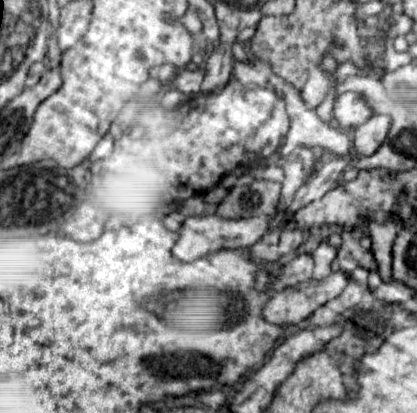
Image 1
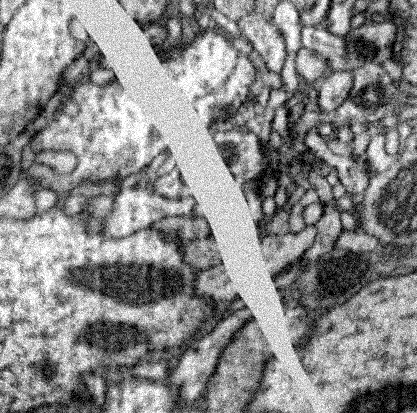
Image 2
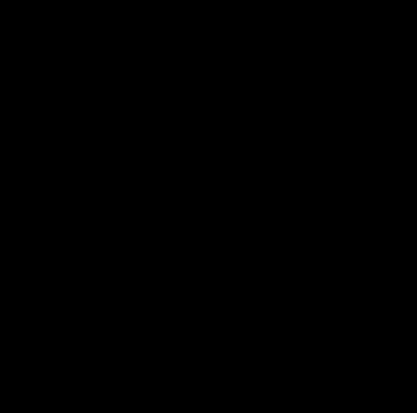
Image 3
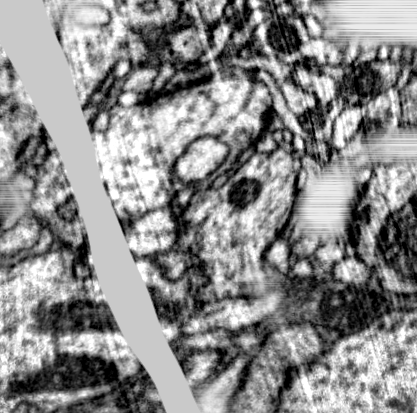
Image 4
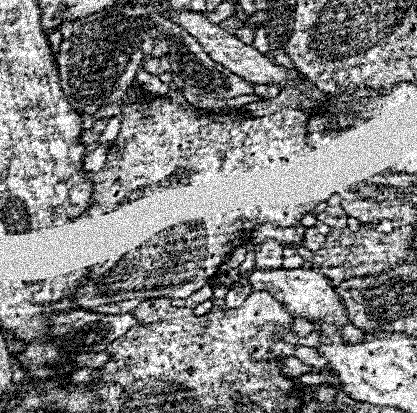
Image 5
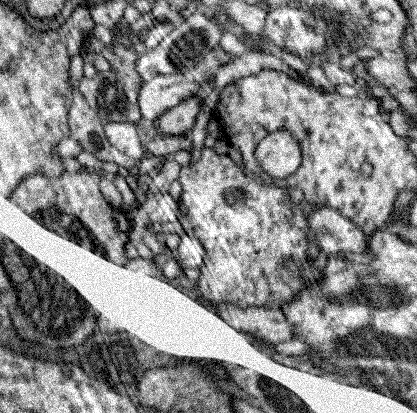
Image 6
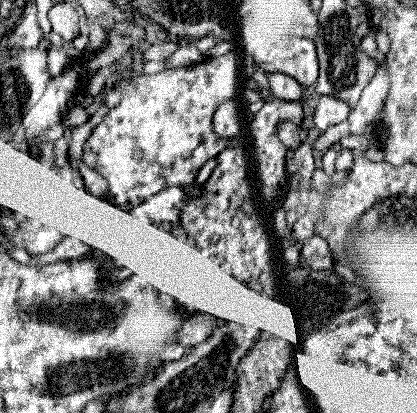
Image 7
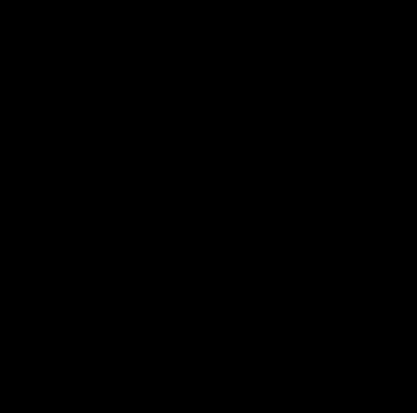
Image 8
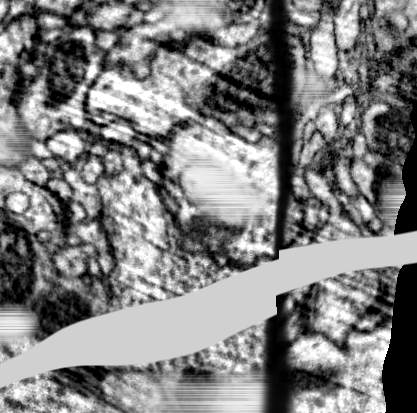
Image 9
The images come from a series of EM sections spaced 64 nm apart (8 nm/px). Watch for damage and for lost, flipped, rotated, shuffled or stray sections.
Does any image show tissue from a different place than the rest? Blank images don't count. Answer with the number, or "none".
5

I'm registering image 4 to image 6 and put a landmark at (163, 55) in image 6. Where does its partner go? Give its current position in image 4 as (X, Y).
(304, 39)

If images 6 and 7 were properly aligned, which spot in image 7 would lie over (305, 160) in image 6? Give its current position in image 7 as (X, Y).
(206, 131)

